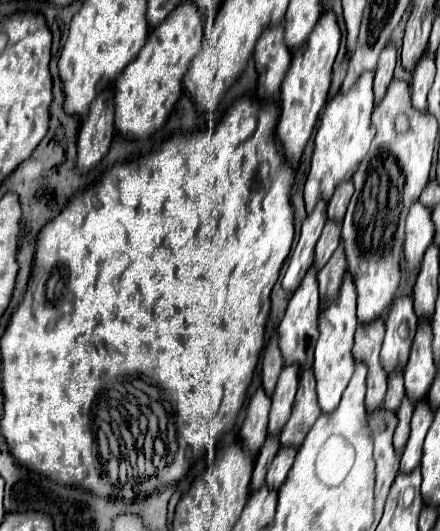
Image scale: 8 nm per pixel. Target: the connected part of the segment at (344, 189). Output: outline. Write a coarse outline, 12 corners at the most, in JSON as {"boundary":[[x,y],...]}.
{"boundary":[[343,180],[327,206],[329,220],[343,220],[353,182]]}

